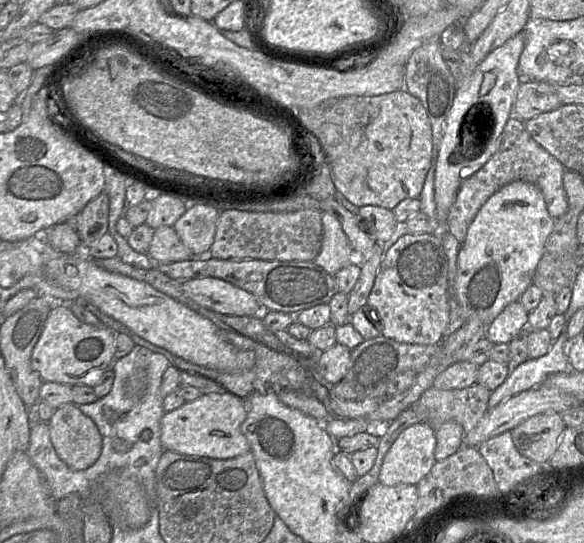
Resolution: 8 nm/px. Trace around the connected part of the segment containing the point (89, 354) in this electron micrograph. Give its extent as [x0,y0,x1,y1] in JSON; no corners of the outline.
[30,302,119,387]

